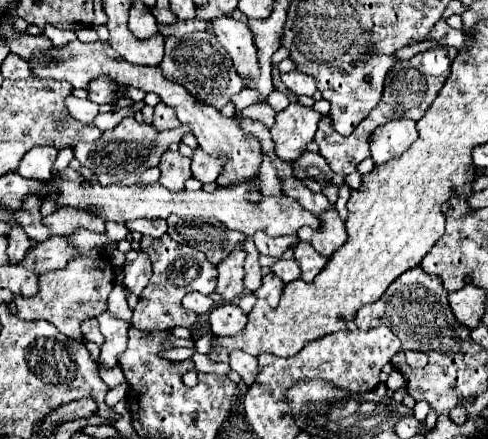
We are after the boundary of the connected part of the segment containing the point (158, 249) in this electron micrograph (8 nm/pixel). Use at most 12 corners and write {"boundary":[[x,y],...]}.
{"boundary":[[143,236],[153,276],[131,326],[197,324],[181,298],[215,292],[217,266],[201,250]]}

